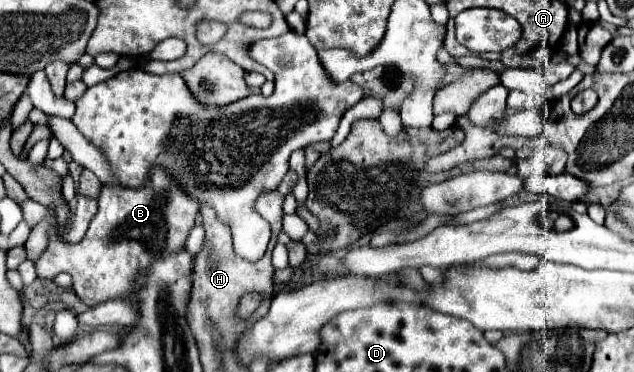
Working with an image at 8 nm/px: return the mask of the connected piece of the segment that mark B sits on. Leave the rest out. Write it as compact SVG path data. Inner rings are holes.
M153 170L149 182L139 190L103 186L99 192L99 212L91 220L83 240L77 244L67 244L59 238L57 224L43 204L25 200L19 206L29 228L47 218L51 220L47 250L35 262L37 276L53 278L59 272L71 274L73 290L87 306L133 294L137 290L137 278L145 274L153 262L185 248L187 234L191 232L191 226L195 226L195 216L199 212L199 204L187 198L163 170Z

